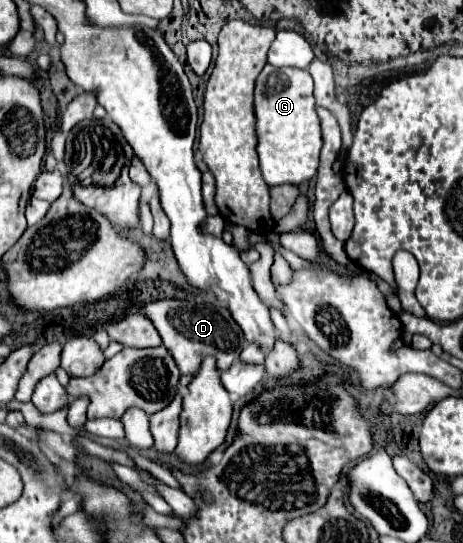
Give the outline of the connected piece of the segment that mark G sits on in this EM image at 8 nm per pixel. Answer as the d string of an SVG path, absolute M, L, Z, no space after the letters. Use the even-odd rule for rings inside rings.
M266 65L256 81L254 113L258 129L258 157L264 181L276 185L300 185L318 173L322 127L314 107L314 81L308 69Z

